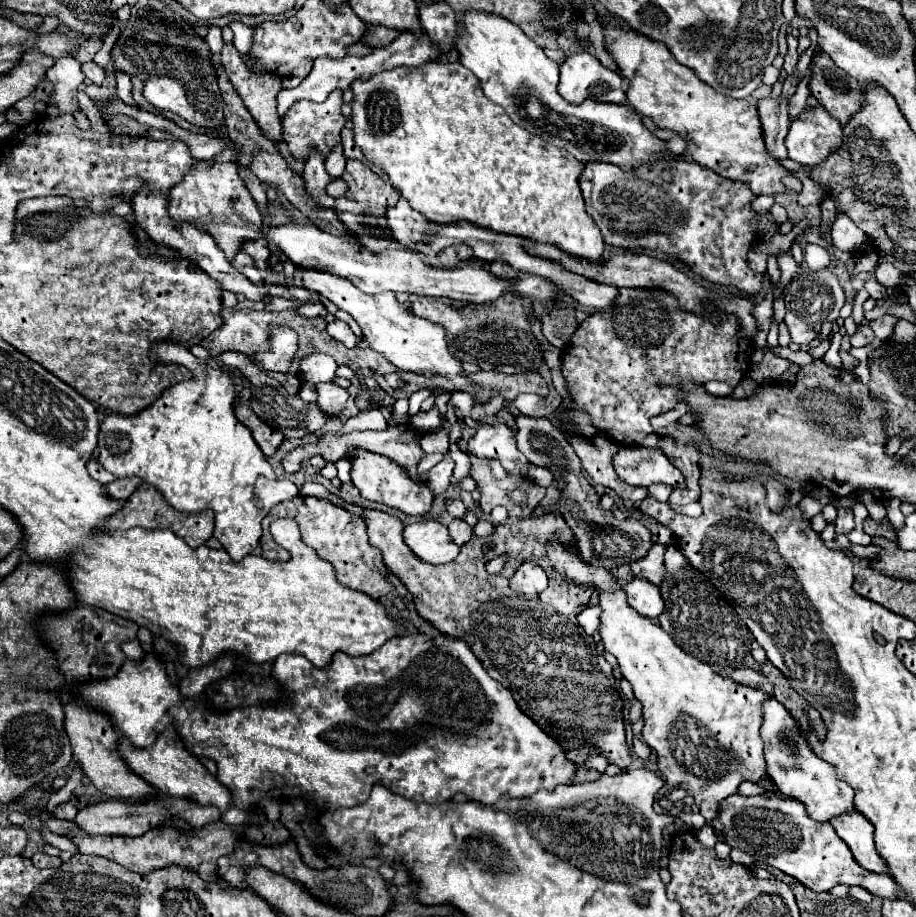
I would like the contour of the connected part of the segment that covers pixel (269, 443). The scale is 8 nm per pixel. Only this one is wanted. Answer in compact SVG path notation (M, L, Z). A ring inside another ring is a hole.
M238 404L236 418L252 432L252 436L254 436L256 444L260 446L260 450L264 452L264 456L272 456L276 452L276 448L280 446L280 442L284 440L284 436L280 436L280 432L268 428L268 424L264 424L248 406Z

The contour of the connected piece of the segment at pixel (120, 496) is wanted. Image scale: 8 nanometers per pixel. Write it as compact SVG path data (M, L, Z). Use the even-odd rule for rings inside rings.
M136 477L116 479L109 485L107 485L108 494L116 500L124 501L138 486L140 480Z

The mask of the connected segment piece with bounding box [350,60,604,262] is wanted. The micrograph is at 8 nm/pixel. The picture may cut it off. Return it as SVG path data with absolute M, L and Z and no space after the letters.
M434 60L422 66L398 66L370 80L356 80L350 90L354 94L350 106L356 146L370 164L388 174L390 184L416 212L442 224L468 220L496 232L548 242L592 262L602 258L604 240L600 228L586 212L578 186L584 164L514 124L504 108L492 104L480 92L480 80L460 62L440 64Z

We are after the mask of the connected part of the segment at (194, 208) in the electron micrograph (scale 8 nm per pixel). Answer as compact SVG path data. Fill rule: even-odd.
M234 162L224 164L194 164L192 170L184 176L180 184L176 184L170 192L170 206L168 214L178 224L236 224L250 230L262 230L262 216L256 208L254 198L250 196L244 180L238 176L238 166ZM236 198L236 206L228 206L228 200Z

